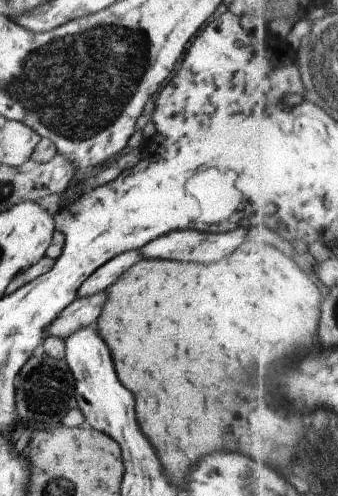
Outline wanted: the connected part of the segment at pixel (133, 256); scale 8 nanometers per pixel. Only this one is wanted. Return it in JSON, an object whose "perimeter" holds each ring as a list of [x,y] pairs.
{"perimeter":[[[126,251],[118,254],[117,257],[102,265],[95,273],[91,274],[91,277],[88,277],[88,280],[84,281],[77,298],[92,296],[106,291],[138,261],[142,261],[142,253],[140,251]]]}

